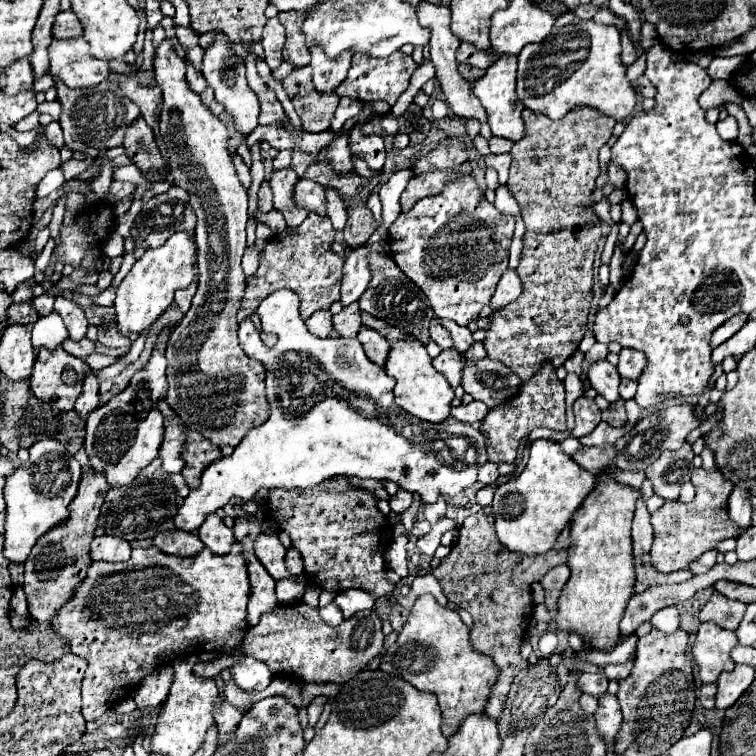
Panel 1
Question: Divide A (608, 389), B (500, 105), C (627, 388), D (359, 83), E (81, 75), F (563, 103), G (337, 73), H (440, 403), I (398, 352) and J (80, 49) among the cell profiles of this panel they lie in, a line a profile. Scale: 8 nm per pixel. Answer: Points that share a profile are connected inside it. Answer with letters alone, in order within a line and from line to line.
A
B
C
D
E J
F
G
H I

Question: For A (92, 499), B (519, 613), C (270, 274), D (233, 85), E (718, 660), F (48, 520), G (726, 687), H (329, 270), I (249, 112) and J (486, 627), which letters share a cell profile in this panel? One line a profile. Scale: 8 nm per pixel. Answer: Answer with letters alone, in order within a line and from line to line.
A
B J
C H
D I
E
F
G

